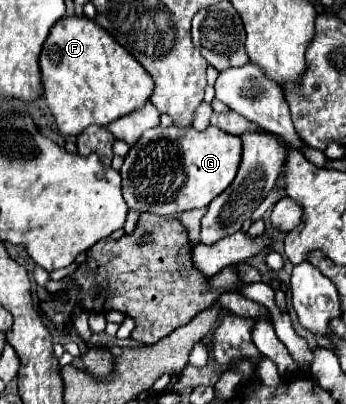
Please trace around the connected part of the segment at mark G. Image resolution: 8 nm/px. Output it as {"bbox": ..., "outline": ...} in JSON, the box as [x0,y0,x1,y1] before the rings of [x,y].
{"bbox":[122,125,242,217],"outline":[[[210,125],[206,131],[192,127],[152,127],[128,151],[122,173],[122,195],[130,209],[170,217],[182,211],[208,207],[236,177],[242,141]]]}

